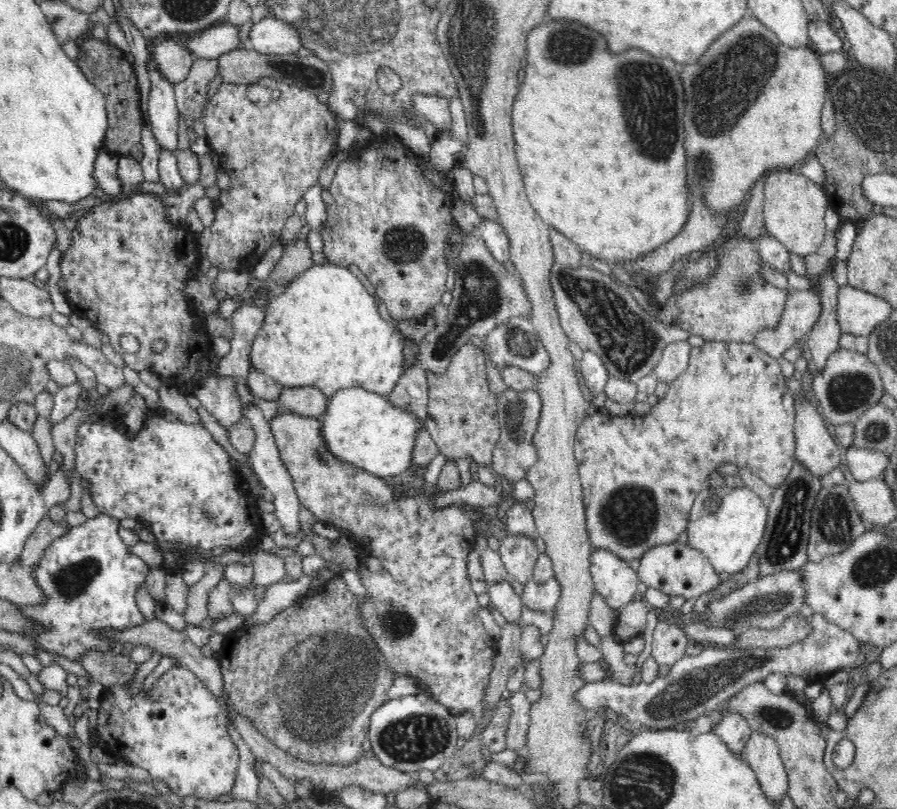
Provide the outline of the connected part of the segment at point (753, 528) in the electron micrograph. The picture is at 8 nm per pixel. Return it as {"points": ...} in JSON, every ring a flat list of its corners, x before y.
{"points":[[710,486,708,489,702,489,697,494,690,511,689,525,686,530,687,544,702,552,717,573,727,572,732,576,748,566,760,542,762,542,766,532,766,522,768,522,767,508,768,504,764,503,764,500,753,489,746,486,742,488]]}

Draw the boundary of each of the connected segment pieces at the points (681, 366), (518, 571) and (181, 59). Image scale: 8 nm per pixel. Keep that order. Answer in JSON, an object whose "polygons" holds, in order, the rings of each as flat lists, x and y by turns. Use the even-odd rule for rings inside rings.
{"polygons":[[[682,340,669,344,664,349,659,363,653,368,652,374,664,384,674,382,688,368,691,348,687,341]],[[508,534,500,543,497,551,509,572,510,580,526,585,533,578,535,562,539,554,535,541,526,535]],[[176,36,160,39,154,48,154,54,150,60,154,61,160,75,166,79,166,83,175,86,182,83,189,76,194,55,186,49,187,38]]]}

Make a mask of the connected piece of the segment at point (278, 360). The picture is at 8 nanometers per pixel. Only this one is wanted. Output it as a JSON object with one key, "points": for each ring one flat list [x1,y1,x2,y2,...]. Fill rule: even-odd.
{"points":[[332,263,314,264,291,278,284,287,284,292,269,298,264,324,255,334,250,352,250,364,254,369,286,388,315,386,328,398,340,389,352,387,380,395,387,395,394,388,407,371,403,370,402,352,406,337,386,322,379,300,366,291,349,269]]}

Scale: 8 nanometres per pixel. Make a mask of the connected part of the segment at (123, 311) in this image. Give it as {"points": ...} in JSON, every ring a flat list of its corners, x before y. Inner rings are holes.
{"points":[[136,192,128,195,127,198,122,197,117,200,112,199,111,201,101,202,82,213,78,213,76,227,71,231,71,243,69,244,69,247,62,252,59,259,59,266,61,270,61,277,65,284,62,290,69,300,69,304,72,306,72,313,78,314,84,319,88,319,100,334,106,334,111,346,124,359,126,366,128,366,130,370,135,373,140,372,141,370,157,372,161,382,163,384,168,384,169,386,176,386,182,389,197,386,199,380,202,379,198,376,200,364,204,362,206,357,210,356,212,350,209,344,209,335,207,332,204,330,202,332,190,332,190,330,194,330,194,328,196,328,197,324,199,325,199,328,202,328,203,323,197,323,195,320,195,316,193,315,196,314,195,311,197,312,199,310,195,308,190,297,186,296,186,293,182,291,182,288,188,284,188,280,192,280,195,274,202,270,204,262,200,256,197,235,190,232,185,223,174,225,170,220,168,220,164,204,162,203,162,200,158,199,158,196,154,196,149,193],[123,334,132,334,132,336,136,337,136,340,138,340,140,344,140,348,137,353,128,353,120,347,119,338],[156,338,162,338,166,342,166,346,160,354,154,354,152,351,152,341,156,340]]}

